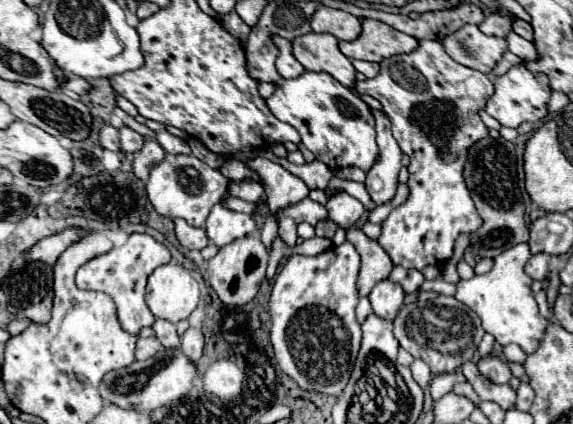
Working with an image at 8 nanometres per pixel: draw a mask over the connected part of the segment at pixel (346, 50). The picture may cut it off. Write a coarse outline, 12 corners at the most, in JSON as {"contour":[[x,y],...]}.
{"contour":[[363,19],[345,57],[381,61],[409,53],[417,39],[375,19]]}

